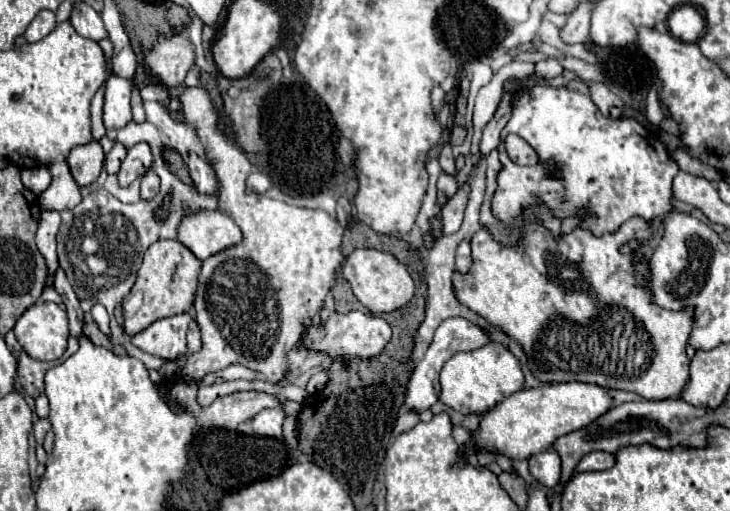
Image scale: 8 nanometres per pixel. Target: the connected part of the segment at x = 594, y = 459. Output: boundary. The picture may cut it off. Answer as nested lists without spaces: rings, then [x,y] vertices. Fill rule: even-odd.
[[[593,451],[593,453],[587,453],[575,467],[573,475],[570,480],[583,473],[583,471],[603,471],[603,469],[611,469],[611,465],[615,465],[615,457],[611,453],[603,453],[603,451]]]

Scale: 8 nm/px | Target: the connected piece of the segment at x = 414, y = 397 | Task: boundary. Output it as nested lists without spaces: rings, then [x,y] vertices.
[[[455,317],[455,319],[447,319],[443,321],[437,331],[435,331],[435,337],[431,341],[431,345],[427,347],[425,351],[425,357],[415,365],[413,373],[411,373],[411,379],[407,383],[407,391],[405,391],[405,403],[403,407],[409,409],[409,411],[423,411],[423,409],[429,409],[431,405],[435,405],[439,401],[439,393],[441,393],[441,385],[439,385],[439,371],[443,367],[443,363],[447,359],[451,359],[455,353],[459,351],[471,351],[471,349],[479,349],[483,345],[489,343],[489,337],[483,329],[479,329],[477,325],[461,319],[461,317]]]

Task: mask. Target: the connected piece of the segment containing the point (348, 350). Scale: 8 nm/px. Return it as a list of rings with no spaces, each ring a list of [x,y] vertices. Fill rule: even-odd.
[[[349,311],[349,313],[331,313],[323,325],[315,323],[305,327],[301,345],[307,351],[327,353],[331,359],[341,359],[343,365],[349,365],[349,361],[353,359],[377,357],[389,343],[389,339],[391,339],[391,327],[383,317],[365,315],[363,311]]]

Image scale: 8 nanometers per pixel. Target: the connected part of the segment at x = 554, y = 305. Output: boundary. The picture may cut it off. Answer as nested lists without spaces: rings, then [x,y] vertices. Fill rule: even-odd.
[[[631,217],[615,233],[595,237],[587,229],[573,229],[567,235],[553,237],[543,223],[523,223],[521,245],[499,245],[487,227],[481,227],[473,239],[473,263],[467,273],[453,271],[453,289],[461,305],[483,317],[489,325],[499,327],[505,335],[515,339],[525,355],[531,373],[541,383],[583,381],[605,389],[633,391],[645,399],[659,401],[679,397],[689,381],[689,357],[685,353],[687,339],[693,327],[693,309],[669,311],[653,303],[649,289],[651,271],[645,261],[637,261],[637,251],[621,253],[621,245],[629,241],[649,241],[653,229],[643,217]],[[547,253],[561,253],[565,261],[575,263],[583,275],[583,291],[569,291],[549,277]]]

